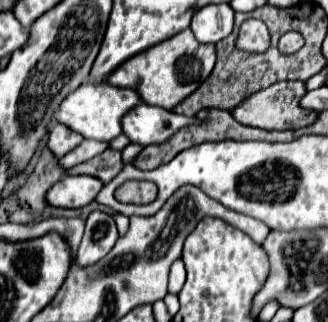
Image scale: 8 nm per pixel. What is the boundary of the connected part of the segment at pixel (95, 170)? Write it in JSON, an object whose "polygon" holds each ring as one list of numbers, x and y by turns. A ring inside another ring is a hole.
{"polygon":[[106,149,104,153,96,155,94,159,86,161,86,163,80,163,80,165,76,165,72,169,66,169,66,175,92,175,92,177,100,179,102,183,108,183,120,171,122,171,120,151]]}

